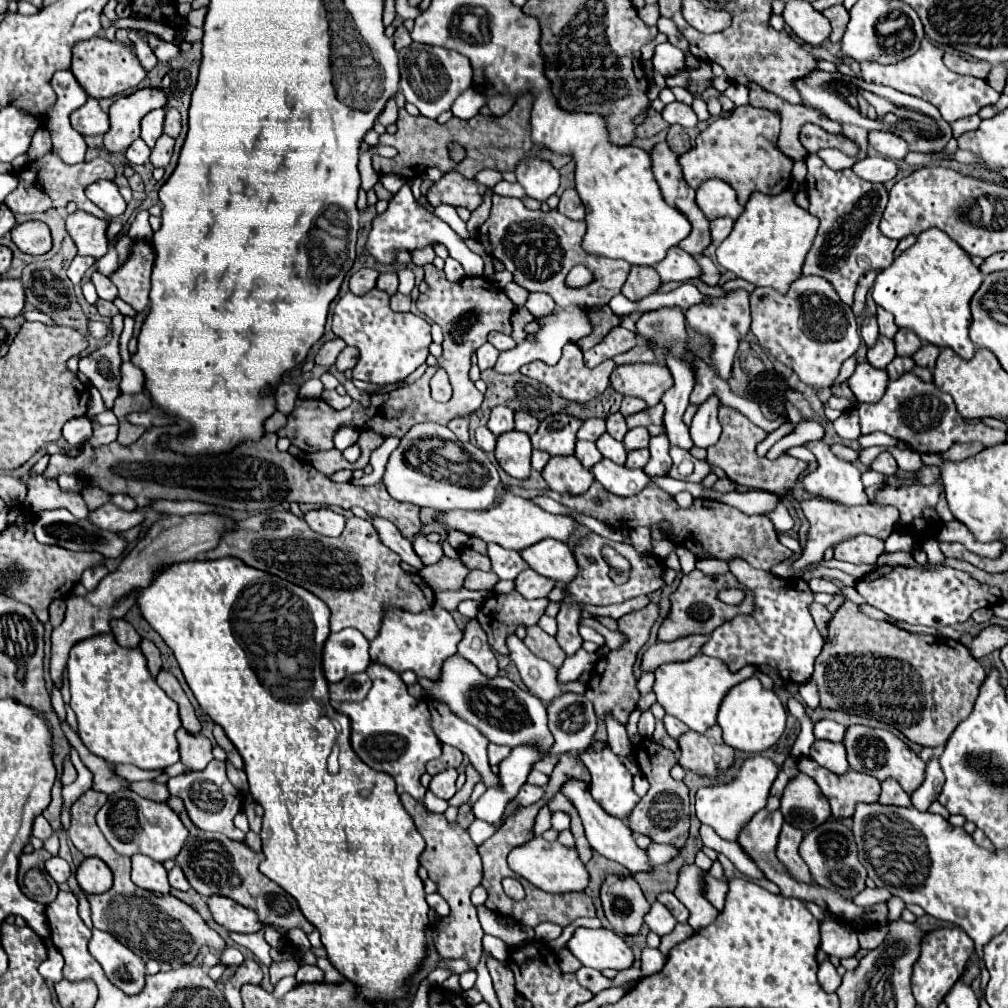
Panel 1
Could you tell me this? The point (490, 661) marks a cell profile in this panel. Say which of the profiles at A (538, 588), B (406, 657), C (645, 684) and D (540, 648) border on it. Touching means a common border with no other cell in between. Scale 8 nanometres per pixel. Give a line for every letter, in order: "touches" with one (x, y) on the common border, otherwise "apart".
A: apart
B: touches (460, 641)
C: apart
D: apart

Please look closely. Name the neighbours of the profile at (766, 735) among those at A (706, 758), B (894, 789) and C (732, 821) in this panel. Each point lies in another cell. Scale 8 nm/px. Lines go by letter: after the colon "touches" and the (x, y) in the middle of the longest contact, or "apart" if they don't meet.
A: touches (724, 740)
B: apart
C: touches (756, 754)

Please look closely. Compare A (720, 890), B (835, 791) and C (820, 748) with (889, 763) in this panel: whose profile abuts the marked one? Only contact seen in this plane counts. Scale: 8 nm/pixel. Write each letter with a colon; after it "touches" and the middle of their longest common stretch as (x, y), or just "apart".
A: apart
B: touches (866, 774)
C: touches (846, 755)

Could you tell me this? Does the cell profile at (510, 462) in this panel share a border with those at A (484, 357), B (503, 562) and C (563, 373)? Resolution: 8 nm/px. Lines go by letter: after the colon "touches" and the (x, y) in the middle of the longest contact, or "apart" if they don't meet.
A: apart
B: apart
C: apart

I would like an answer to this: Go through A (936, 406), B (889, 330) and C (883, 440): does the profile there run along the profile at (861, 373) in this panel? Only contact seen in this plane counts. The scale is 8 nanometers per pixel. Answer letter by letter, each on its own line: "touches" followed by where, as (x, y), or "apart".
A: touches (880, 398)
B: apart
C: apart

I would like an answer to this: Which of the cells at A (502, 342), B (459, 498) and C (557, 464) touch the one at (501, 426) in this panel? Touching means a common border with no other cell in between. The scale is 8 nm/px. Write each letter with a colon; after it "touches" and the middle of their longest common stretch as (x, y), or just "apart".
A: apart
B: apart
C: apart

